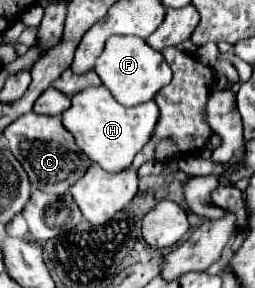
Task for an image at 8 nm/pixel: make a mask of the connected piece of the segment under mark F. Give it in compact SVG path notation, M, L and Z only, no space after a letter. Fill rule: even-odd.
M136 36L108 38L106 48L102 56L94 62L92 70L100 76L102 84L122 106L136 106L140 102L152 100L154 94L172 80L172 70L166 64L164 56L158 50L152 50L152 46L148 46L146 40L140 40Z

